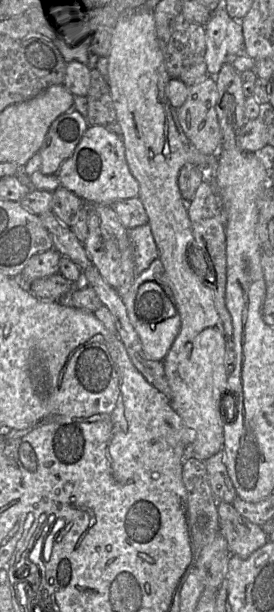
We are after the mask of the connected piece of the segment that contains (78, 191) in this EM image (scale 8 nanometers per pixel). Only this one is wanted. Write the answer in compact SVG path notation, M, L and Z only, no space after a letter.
M89 125L73 154L62 163L57 177L66 188L90 205L113 205L139 196L139 183L129 170L122 138L100 125Z

